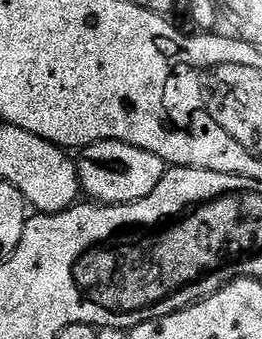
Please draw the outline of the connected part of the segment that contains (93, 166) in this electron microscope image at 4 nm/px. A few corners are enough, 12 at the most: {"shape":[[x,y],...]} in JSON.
{"shape":[[97,141],[77,154],[81,192],[126,205],[156,191],[166,162],[152,151]]}

